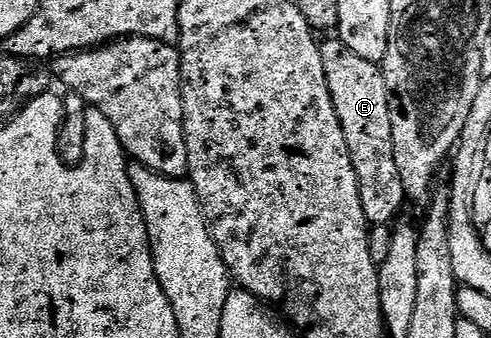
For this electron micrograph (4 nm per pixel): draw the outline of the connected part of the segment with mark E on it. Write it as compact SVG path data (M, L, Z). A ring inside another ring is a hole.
M330 38L327 43L321 44L324 73L328 77L328 89L332 93L332 105L336 109L336 117L340 117L340 125L344 129L344 137L348 141L352 165L356 169L356 177L360 185L360 205L364 205L364 217L367 224L384 227L393 224L401 216L398 214L401 213L402 206L407 206L408 203L400 181L400 173L396 169L396 153L392 145L390 94L379 64L364 61L364 57L352 53L352 49L348 49L348 45L344 45L341 39Z

